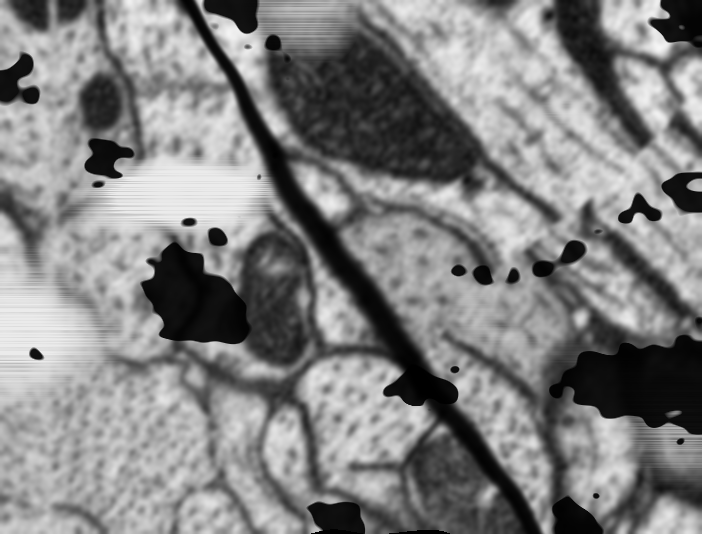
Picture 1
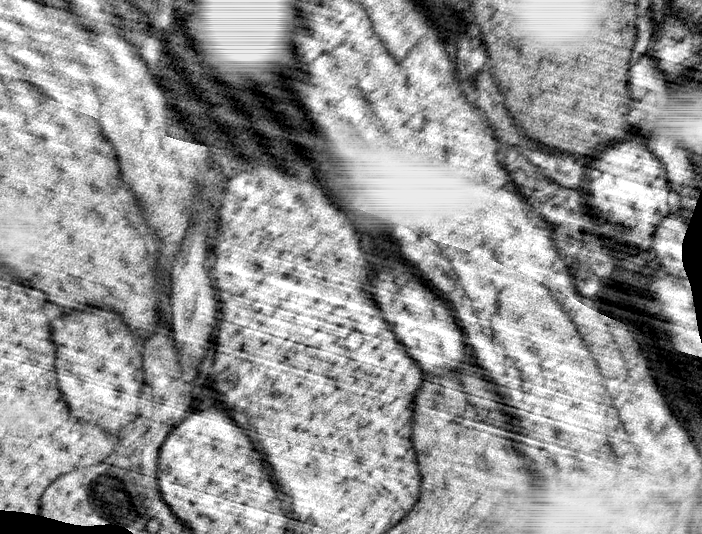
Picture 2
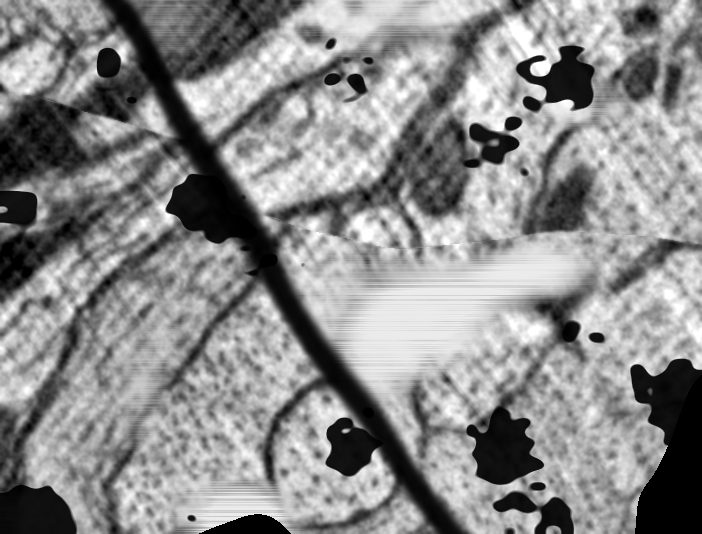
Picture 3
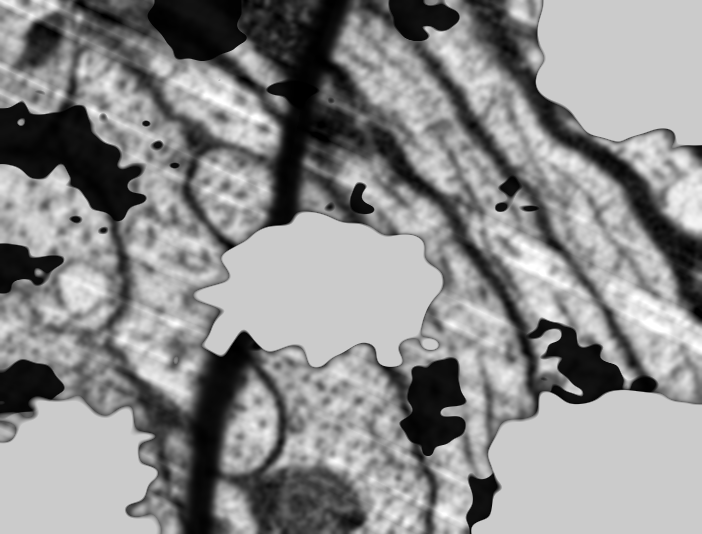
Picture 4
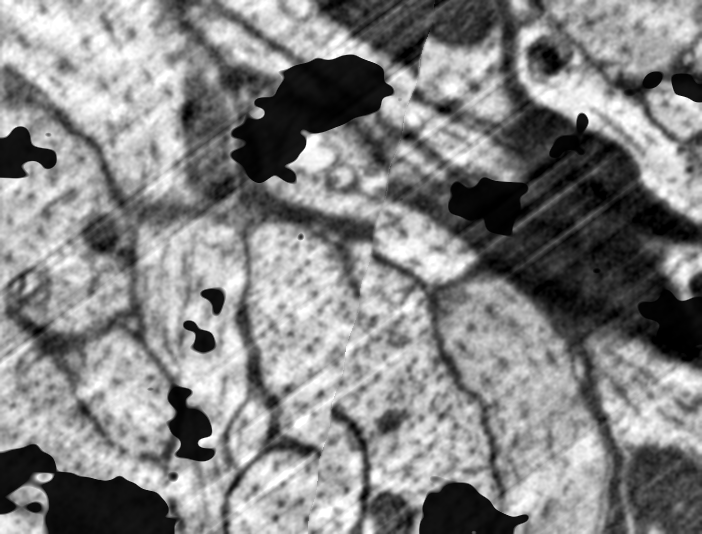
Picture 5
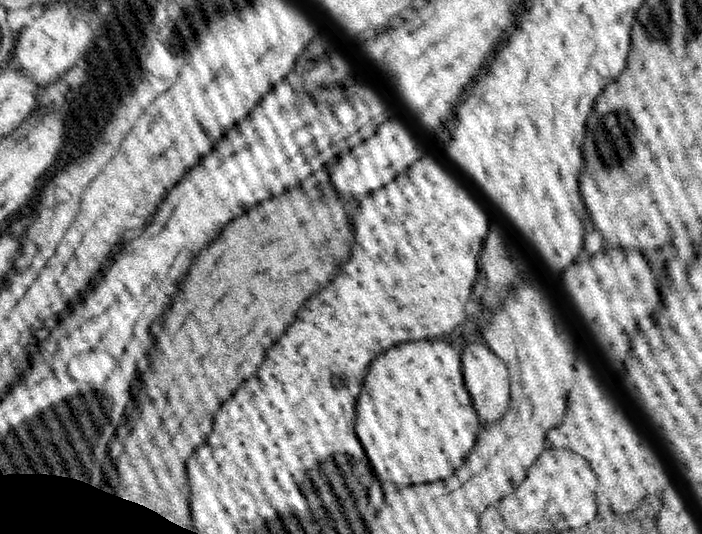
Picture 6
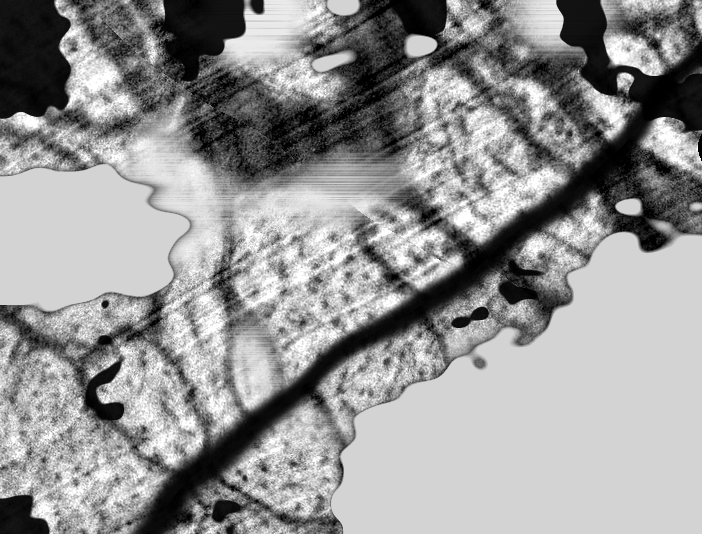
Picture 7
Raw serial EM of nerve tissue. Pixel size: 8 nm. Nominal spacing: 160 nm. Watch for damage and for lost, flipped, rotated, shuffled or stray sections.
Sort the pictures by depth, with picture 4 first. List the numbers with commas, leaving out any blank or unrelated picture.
4, 1, 6, 3, 5, 7, 2

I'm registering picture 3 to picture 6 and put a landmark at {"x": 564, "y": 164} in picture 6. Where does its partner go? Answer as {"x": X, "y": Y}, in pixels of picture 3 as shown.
{"x": 536, "y": 193}

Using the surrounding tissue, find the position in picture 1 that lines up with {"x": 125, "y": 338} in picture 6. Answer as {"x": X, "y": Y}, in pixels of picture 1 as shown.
{"x": 623, "y": 331}

